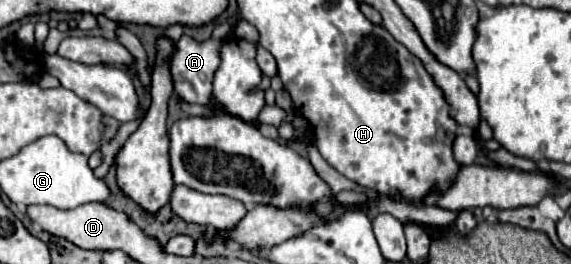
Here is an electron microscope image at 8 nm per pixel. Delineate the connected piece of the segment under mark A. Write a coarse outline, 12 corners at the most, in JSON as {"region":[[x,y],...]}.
{"region":[[182,36],[170,58],[176,94],[208,104],[220,38]]}

